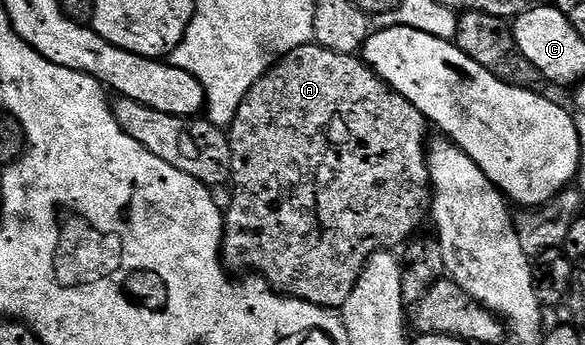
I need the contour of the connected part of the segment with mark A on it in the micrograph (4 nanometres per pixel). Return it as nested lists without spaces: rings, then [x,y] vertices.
[[[312,42],[279,57],[267,75],[262,76],[253,85],[249,94],[245,94],[229,129],[230,183],[235,184],[235,193],[231,196],[231,205],[226,205],[225,208],[221,253],[224,265],[234,270],[244,264],[245,267],[251,268],[247,270],[258,274],[274,291],[284,296],[294,296],[296,300],[304,300],[322,308],[342,309],[349,294],[353,294],[353,286],[357,286],[357,278],[363,273],[368,258],[378,252],[395,250],[398,244],[406,245],[416,235],[414,232],[422,226],[423,219],[428,219],[433,189],[431,175],[427,169],[427,128],[429,129],[428,121],[417,110],[417,106],[413,106],[405,97],[393,91],[358,55],[337,54]]]

